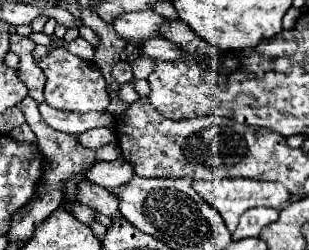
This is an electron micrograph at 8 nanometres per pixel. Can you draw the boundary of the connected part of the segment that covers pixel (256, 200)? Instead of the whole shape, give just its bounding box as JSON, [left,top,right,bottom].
[193,178,291,232]

